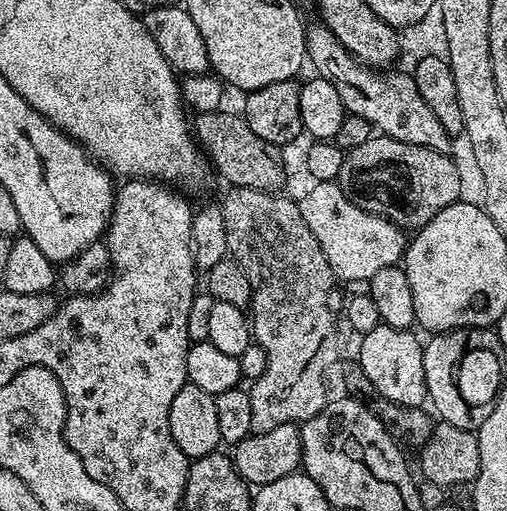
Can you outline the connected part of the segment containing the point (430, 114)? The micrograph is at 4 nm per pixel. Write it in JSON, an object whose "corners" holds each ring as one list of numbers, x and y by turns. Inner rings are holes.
{"corners":[[324,24,308,25,307,62,315,65,314,73,329,80,341,95,348,115,363,117,380,135,401,140,405,144,417,144,421,148,433,148,442,154,451,154,453,136,437,120,433,108,425,104,425,96,417,92,417,84,410,73,387,74,364,65,337,40,337,36]]}

